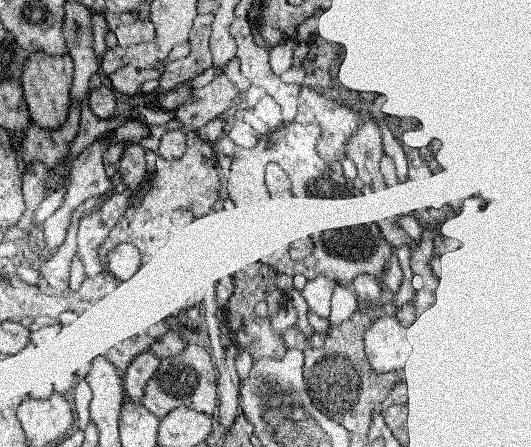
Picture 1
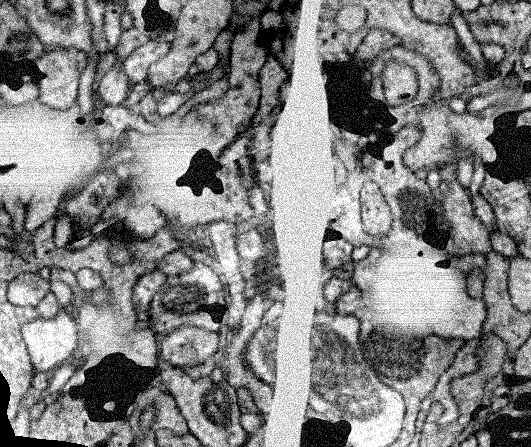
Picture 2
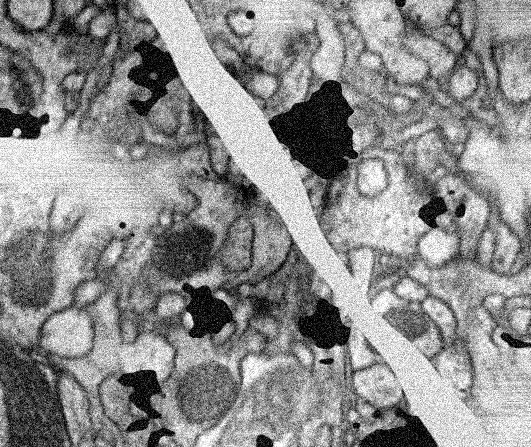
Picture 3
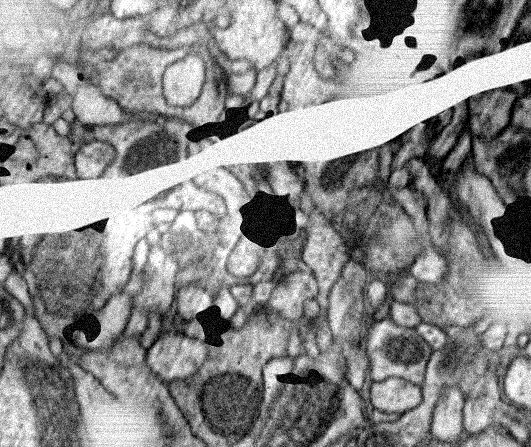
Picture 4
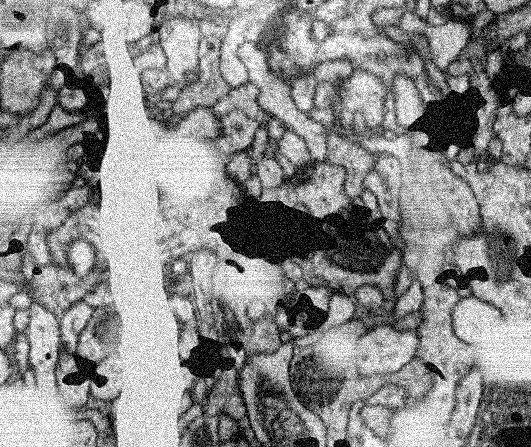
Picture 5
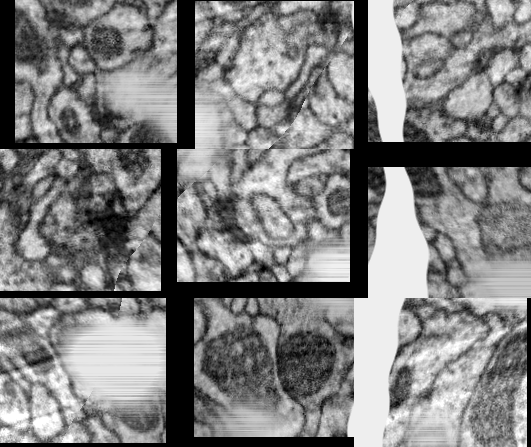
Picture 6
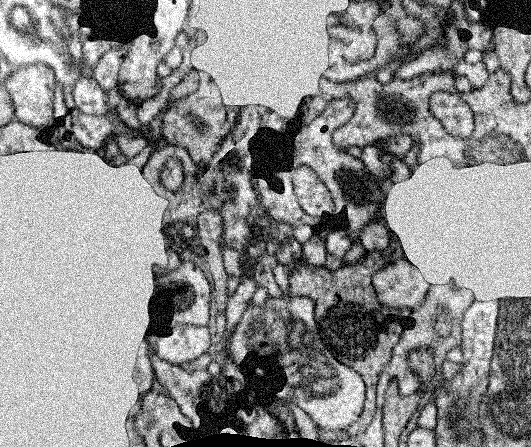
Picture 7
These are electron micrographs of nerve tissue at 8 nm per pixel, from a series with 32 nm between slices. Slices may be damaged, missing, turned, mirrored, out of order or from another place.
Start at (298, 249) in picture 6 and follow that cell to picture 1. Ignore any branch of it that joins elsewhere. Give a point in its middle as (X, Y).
(318, 293)

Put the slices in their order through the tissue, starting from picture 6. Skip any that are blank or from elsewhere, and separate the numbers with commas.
6, 4, 7, 2, 3, 1, 5

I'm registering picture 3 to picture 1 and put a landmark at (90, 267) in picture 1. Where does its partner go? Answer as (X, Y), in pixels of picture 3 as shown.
(470, 249)

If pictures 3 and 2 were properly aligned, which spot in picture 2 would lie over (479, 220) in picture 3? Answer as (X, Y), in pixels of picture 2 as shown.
(75, 214)

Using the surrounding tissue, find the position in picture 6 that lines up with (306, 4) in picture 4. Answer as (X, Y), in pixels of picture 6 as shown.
(211, 44)

